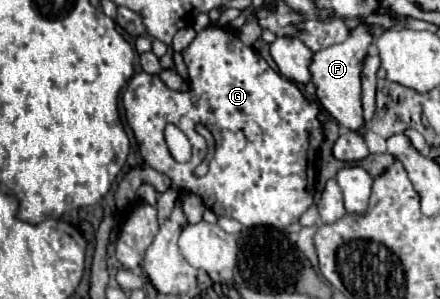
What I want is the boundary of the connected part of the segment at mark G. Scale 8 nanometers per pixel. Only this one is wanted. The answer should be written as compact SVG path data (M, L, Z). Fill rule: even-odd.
M208 26L198 32L182 56L190 74L190 92L170 90L158 76L140 72L132 76L122 94L126 120L136 136L144 162L166 174L172 180L172 186L184 192L196 192L216 216L234 218L244 226L274 226L278 230L298 222L314 200L316 180L314 172L308 170L308 150L312 140L316 140L314 146L322 144L322 126L316 118L318 106L312 100L306 100L294 82L274 72L254 48L244 46L234 34L228 34L218 26ZM166 122L188 132L194 132L196 124L206 124L212 132L216 138L216 156L210 160L206 176L194 176L194 156L188 164L180 164L170 156L164 142Z

